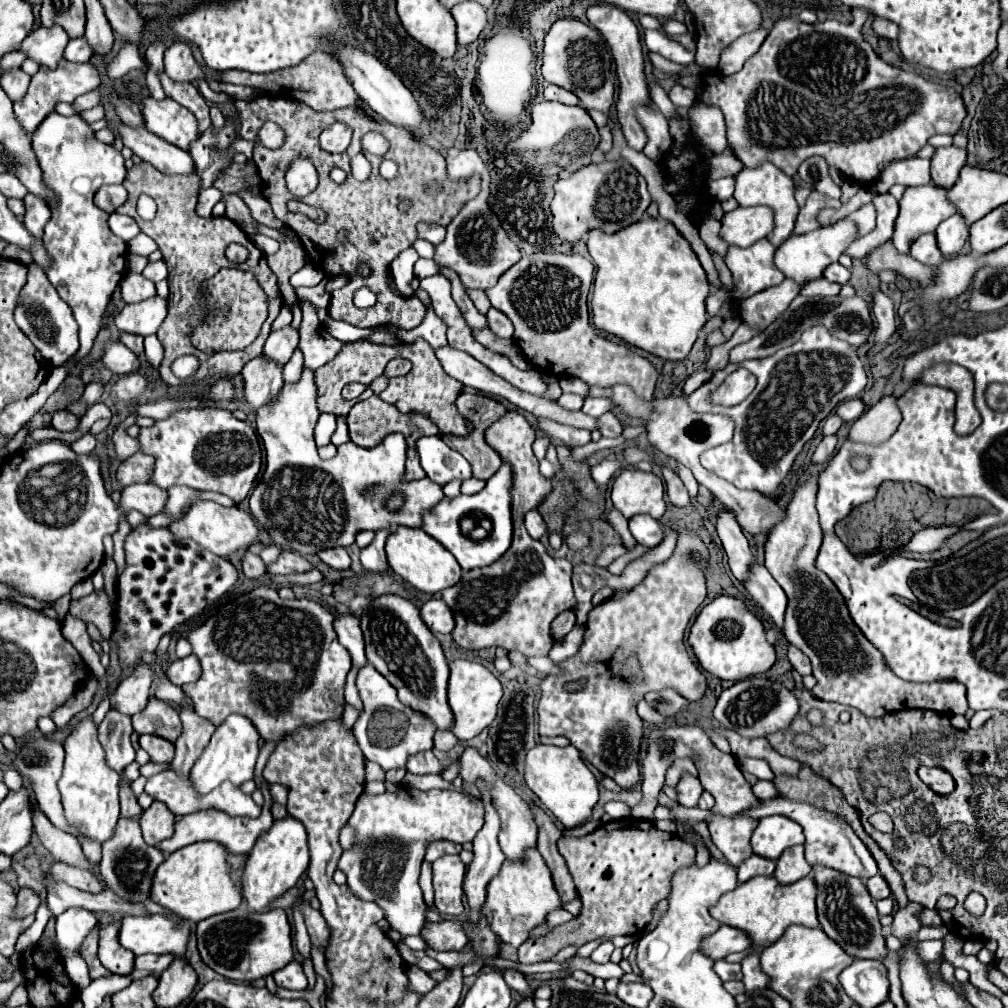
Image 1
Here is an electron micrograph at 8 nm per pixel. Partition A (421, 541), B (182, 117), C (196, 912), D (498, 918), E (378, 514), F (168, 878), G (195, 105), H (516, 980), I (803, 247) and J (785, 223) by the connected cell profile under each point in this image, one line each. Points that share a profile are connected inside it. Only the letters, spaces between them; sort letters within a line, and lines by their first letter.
A
B
C F
D
E
G
H
I
J

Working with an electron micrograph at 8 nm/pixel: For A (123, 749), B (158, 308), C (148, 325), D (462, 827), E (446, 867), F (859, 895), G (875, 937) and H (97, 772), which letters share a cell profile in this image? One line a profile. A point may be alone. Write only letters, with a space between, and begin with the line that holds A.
A
B C
D
E
F G
H

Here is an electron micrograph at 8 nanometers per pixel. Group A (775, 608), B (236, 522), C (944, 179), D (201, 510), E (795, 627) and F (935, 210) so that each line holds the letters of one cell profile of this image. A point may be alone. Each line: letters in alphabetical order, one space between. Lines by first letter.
A
B D
C
E
F

